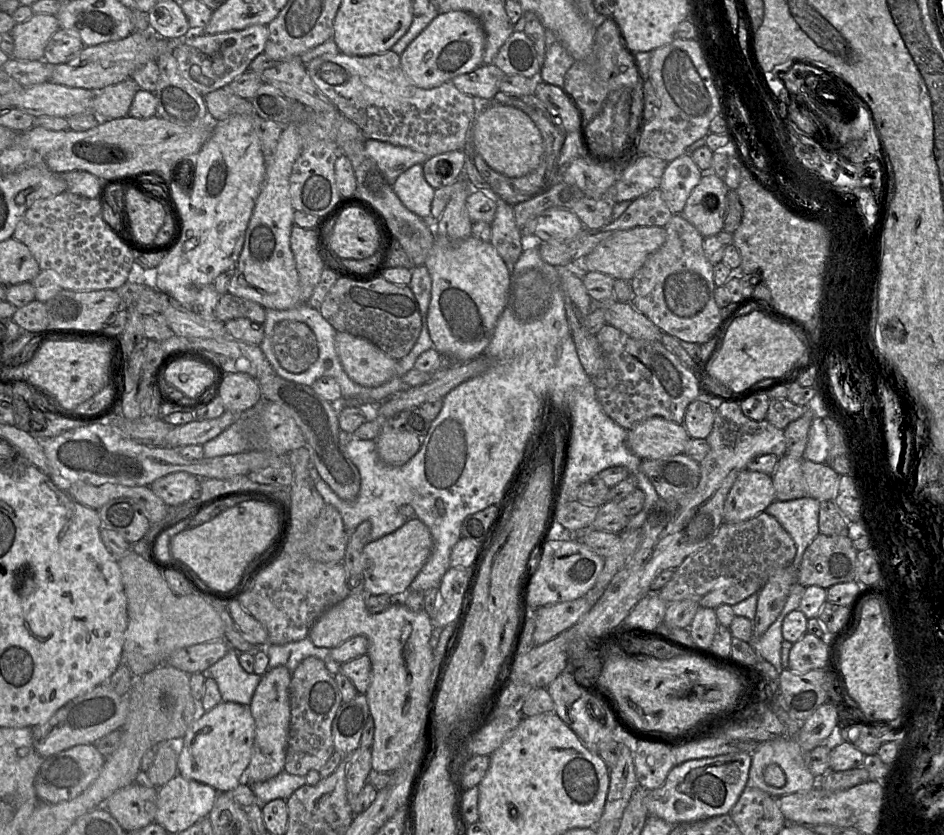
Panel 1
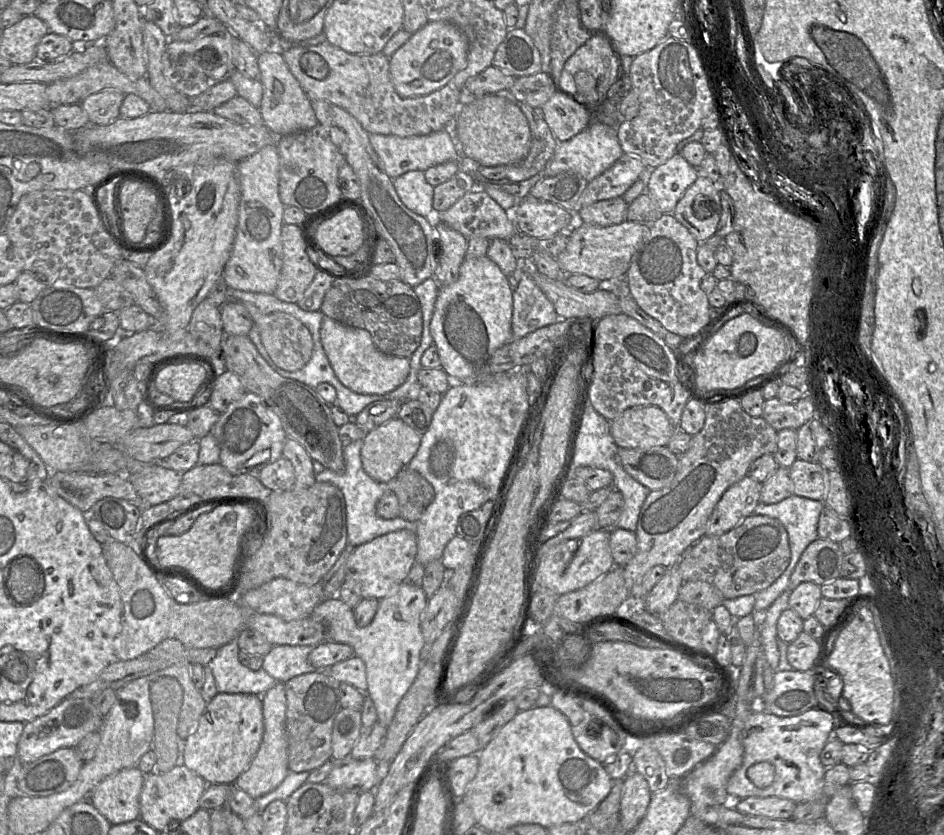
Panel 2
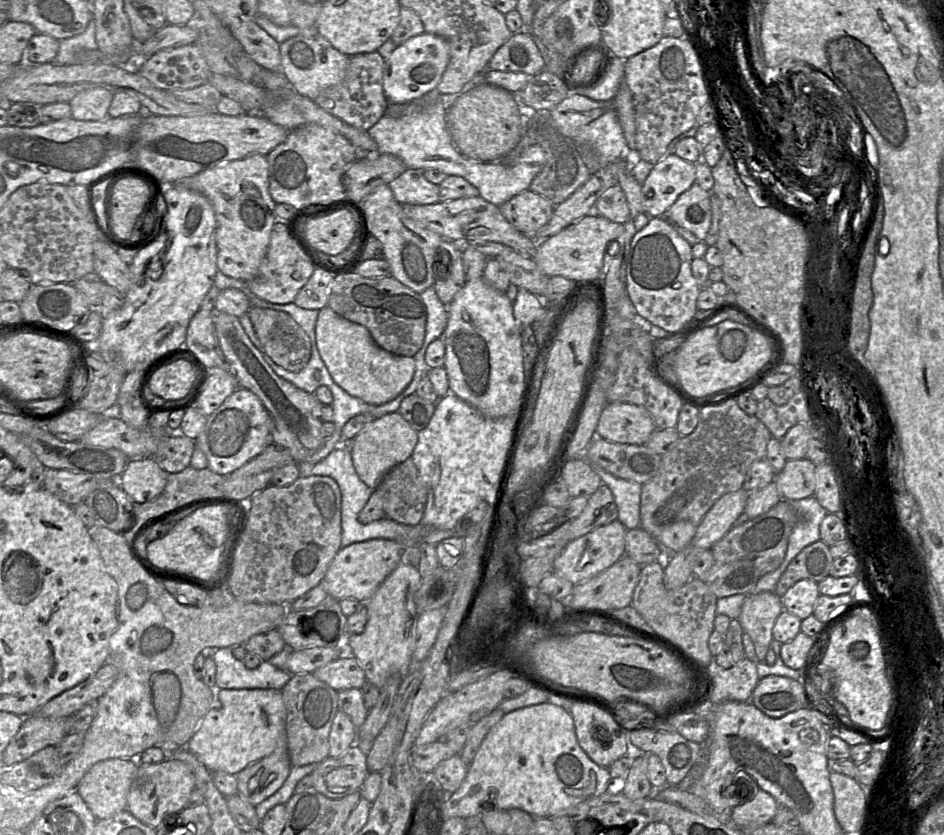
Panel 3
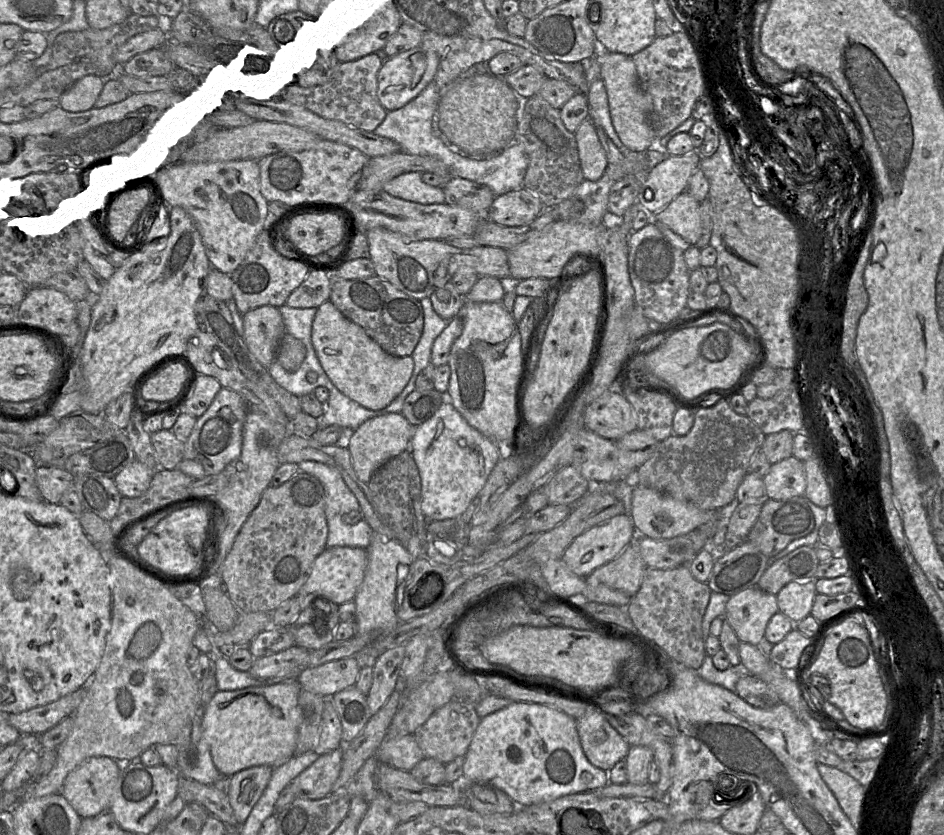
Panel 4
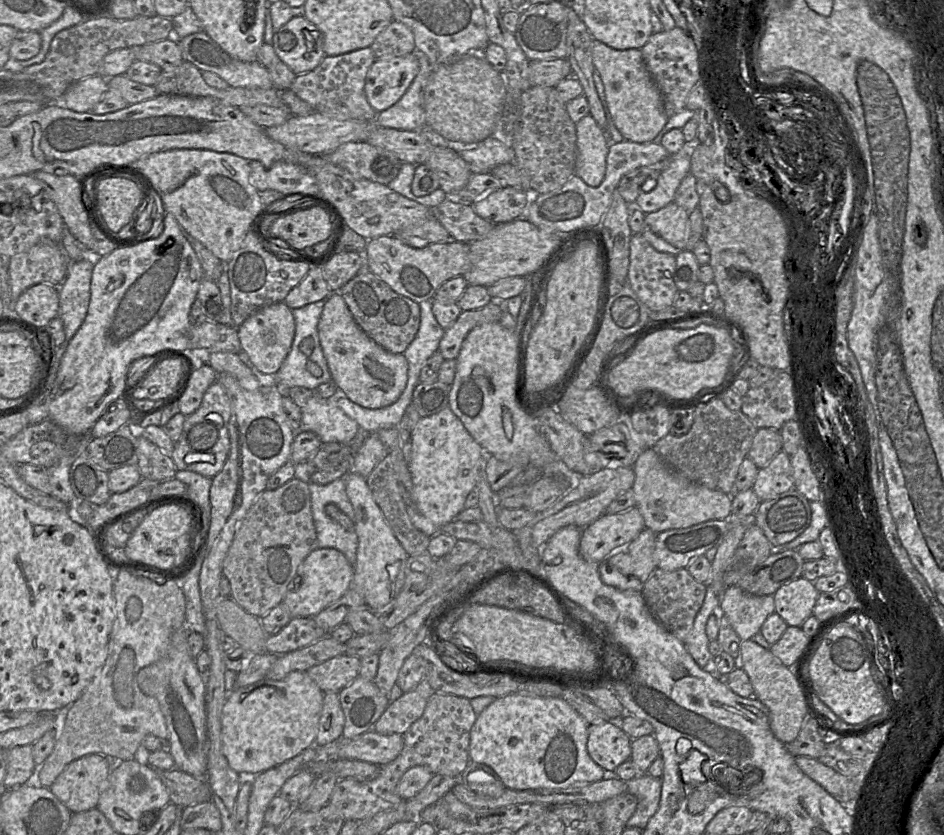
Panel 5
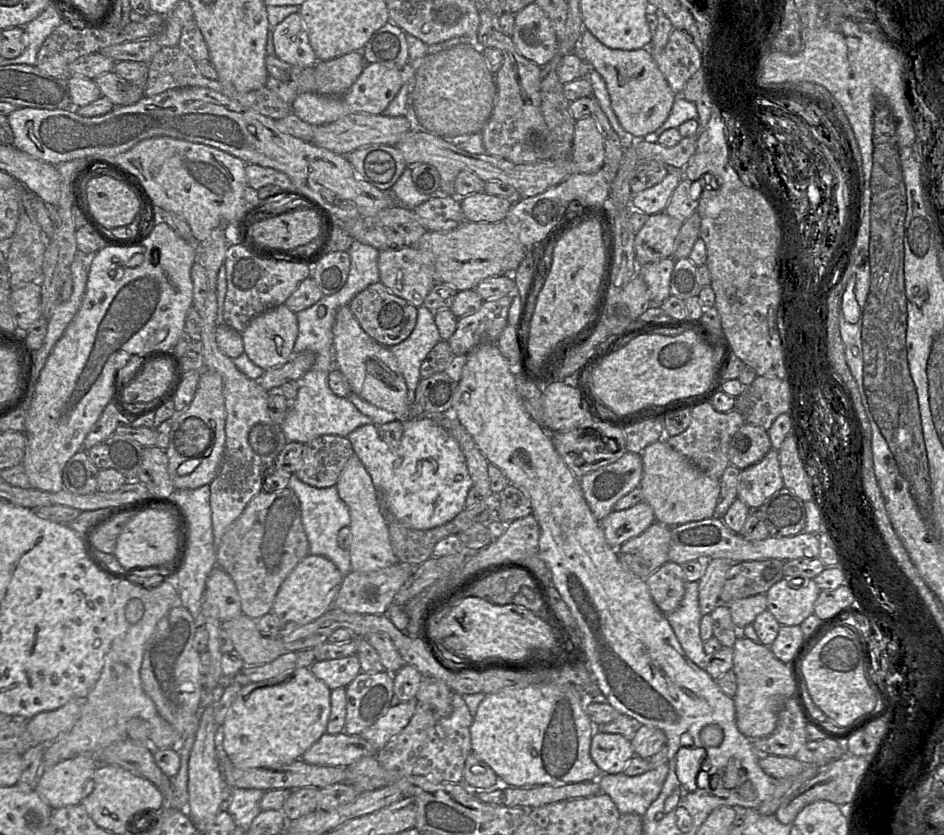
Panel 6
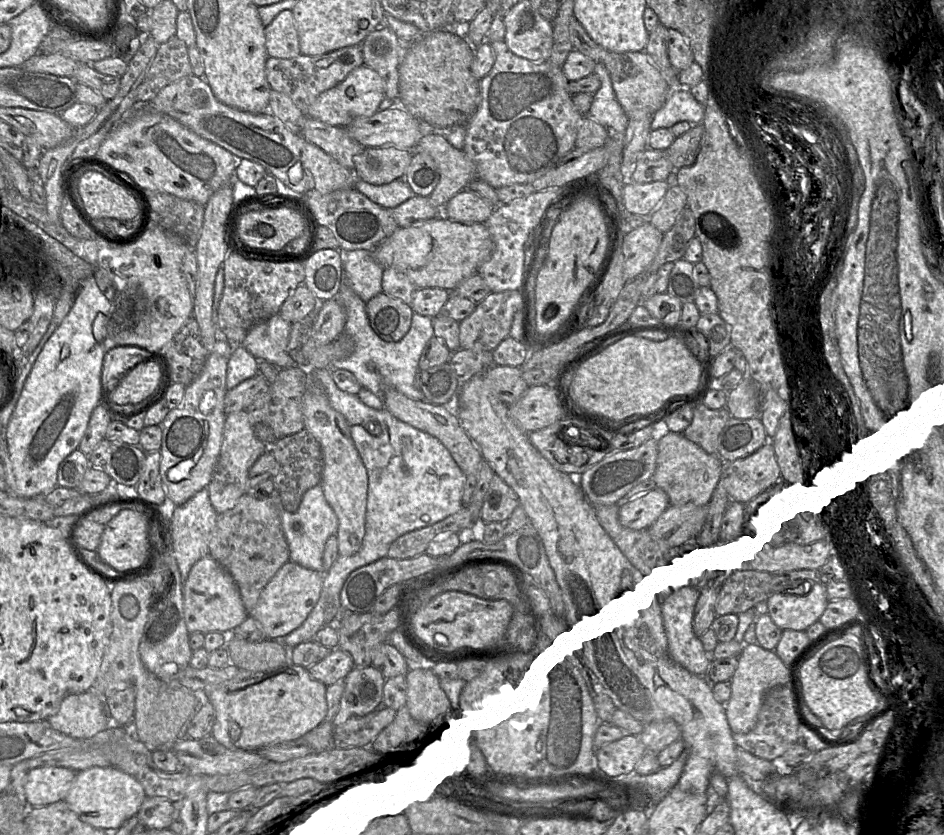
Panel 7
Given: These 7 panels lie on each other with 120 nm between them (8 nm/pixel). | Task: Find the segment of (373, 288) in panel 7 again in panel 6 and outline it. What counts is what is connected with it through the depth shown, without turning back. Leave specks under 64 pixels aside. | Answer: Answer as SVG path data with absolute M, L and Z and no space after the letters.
M355 241L348 253L350 255L350 270L344 286L335 294L321 298L325 314L331 311L330 324L333 328L336 314L343 306L349 306L351 300L369 285L380 281L378 269L379 252L374 247Z

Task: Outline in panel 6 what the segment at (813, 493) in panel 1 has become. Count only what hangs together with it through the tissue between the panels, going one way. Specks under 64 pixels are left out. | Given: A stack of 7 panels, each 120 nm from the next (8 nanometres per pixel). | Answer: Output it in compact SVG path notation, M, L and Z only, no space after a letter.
M771 449L759 462L741 470L737 485L738 499L758 509L784 487L778 450Z

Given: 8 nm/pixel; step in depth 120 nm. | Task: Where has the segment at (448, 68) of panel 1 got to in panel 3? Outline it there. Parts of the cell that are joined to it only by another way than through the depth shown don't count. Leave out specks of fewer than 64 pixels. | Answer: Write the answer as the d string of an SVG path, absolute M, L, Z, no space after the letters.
M423 32L397 46L385 60L383 90L389 103L416 100L439 84L449 61L449 45L441 37Z

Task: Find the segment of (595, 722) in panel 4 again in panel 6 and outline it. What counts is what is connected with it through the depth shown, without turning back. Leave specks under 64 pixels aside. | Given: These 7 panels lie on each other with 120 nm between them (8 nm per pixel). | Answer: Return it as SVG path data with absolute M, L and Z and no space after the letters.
M595 730L591 740L590 756L601 771L617 774L623 772L634 756L634 750L628 737Z

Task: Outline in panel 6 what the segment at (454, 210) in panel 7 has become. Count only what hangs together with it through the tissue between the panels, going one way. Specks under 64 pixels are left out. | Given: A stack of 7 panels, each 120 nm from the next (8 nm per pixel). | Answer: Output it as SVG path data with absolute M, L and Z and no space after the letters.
M476 192L458 197L468 222L499 222L504 220L514 203L486 192Z

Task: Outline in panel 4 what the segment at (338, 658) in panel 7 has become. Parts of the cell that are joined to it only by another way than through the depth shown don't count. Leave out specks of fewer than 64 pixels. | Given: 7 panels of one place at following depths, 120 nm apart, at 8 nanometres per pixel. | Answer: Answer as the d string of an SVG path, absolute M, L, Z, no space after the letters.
M351 656L305 668L297 681L302 689L331 698L338 692L354 687L359 672L359 662Z

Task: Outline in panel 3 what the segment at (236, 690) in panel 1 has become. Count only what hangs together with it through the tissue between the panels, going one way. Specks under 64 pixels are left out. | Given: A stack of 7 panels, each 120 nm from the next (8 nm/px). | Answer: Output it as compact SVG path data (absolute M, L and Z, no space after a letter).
M207 647L202 650L204 657L212 657L216 666L215 690L281 690L291 675L274 667L268 661L261 661L255 669L248 669L237 660L232 648Z

